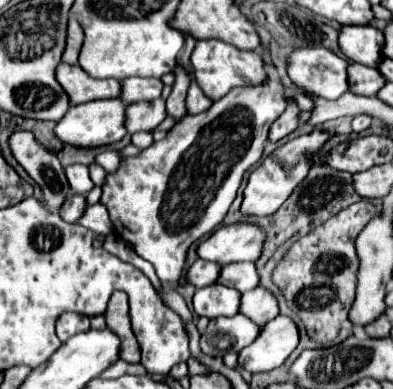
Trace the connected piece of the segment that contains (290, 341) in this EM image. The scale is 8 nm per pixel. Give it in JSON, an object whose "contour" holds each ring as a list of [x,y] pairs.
{"contour":[[[285,315],[271,319],[261,327],[259,333],[261,335],[259,339],[255,339],[255,343],[239,351],[239,365],[251,373],[271,371],[283,365],[283,361],[291,355],[299,341],[297,325]]]}

